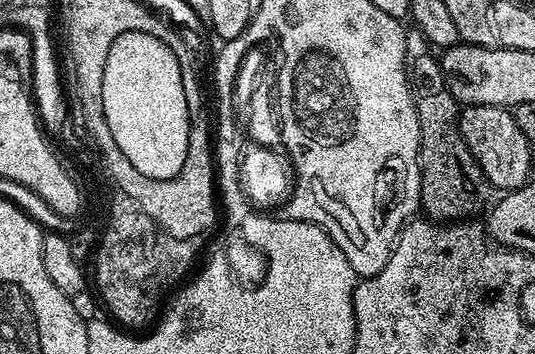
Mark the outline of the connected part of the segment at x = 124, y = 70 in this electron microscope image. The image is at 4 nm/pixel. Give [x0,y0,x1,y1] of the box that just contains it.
[103,31,189,178]

